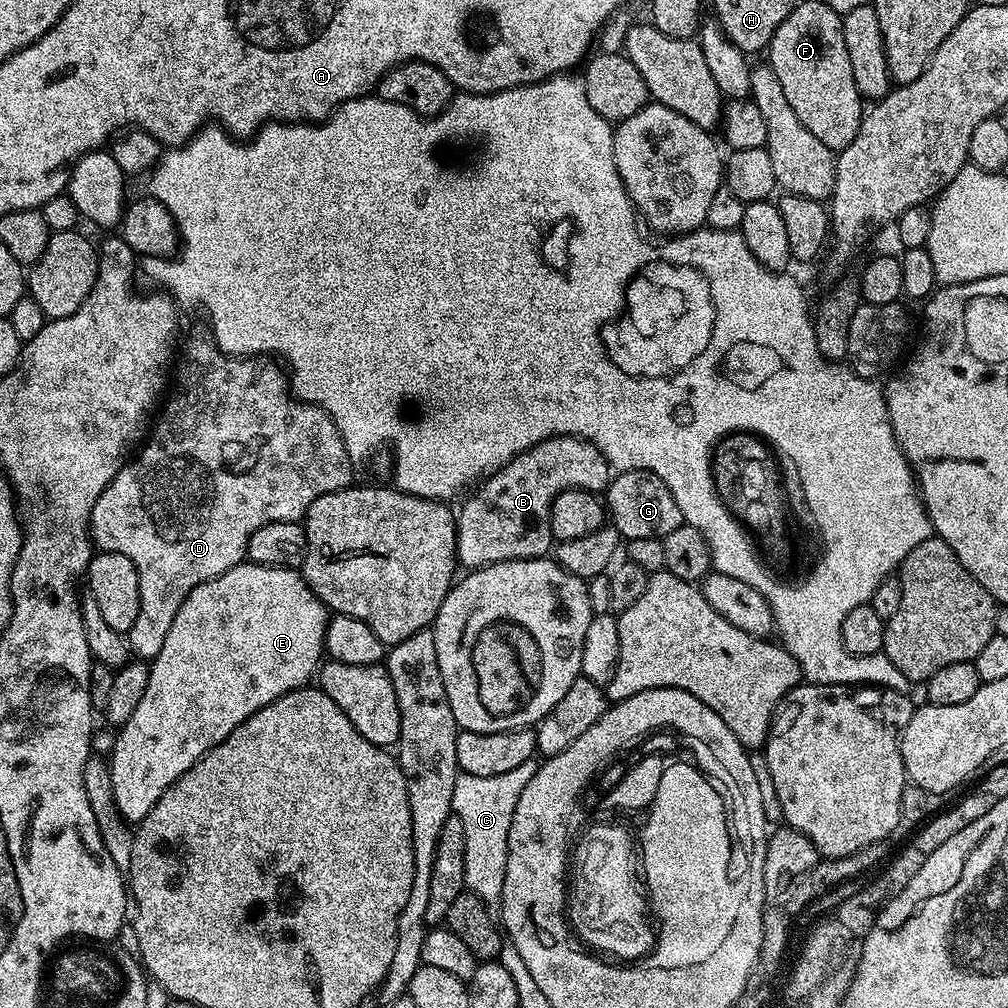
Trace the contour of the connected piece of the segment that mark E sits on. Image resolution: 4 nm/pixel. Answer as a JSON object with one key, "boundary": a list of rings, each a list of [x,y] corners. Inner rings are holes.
{"boundary":[[[241,562],[230,570],[226,570],[226,574],[222,574],[218,578],[210,578],[206,582],[194,586],[194,590],[190,590],[186,602],[182,602],[182,606],[178,606],[178,614],[174,614],[174,622],[170,625],[170,631],[166,633],[166,646],[162,646],[162,650],[158,650],[158,654],[150,661],[146,694],[142,694],[142,702],[138,702],[134,714],[130,714],[128,721],[119,725],[118,731],[115,733],[116,744],[110,755],[112,785],[114,786],[116,808],[125,821],[138,822],[142,818],[146,818],[146,814],[150,814],[154,802],[158,802],[158,798],[162,798],[165,790],[175,780],[182,778],[182,774],[186,774],[186,770],[190,770],[190,766],[194,766],[194,762],[198,762],[210,749],[221,744],[239,724],[246,722],[246,718],[250,718],[250,714],[254,714],[262,706],[282,698],[282,694],[305,687],[311,681],[308,679],[311,676],[313,679],[321,667],[322,657],[325,655],[324,635],[329,619],[329,609],[325,608],[323,602],[314,594],[314,590],[310,590],[303,575],[295,568],[275,568],[274,566]]]}

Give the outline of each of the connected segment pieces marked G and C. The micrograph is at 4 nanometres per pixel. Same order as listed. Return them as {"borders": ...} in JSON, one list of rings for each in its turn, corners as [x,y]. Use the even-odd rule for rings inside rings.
{"borders":[[[[637,468],[629,472],[617,471],[609,479],[606,512],[611,527],[618,529],[621,537],[628,542],[638,538],[663,538],[684,523],[682,510],[678,510],[678,502],[674,502],[674,494],[670,494],[666,482],[662,482],[658,474]]],[[[531,759],[506,774],[493,774],[490,778],[478,778],[478,774],[460,772],[454,782],[452,811],[462,818],[462,834],[466,834],[464,886],[493,910],[500,907],[502,882],[506,882],[506,858],[510,822],[514,822],[514,806],[518,806],[518,798],[526,782],[534,778],[537,767],[537,761]]]]}

